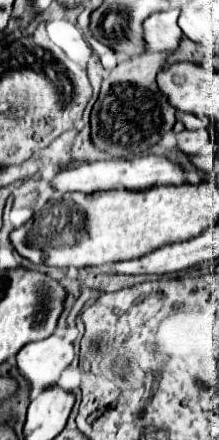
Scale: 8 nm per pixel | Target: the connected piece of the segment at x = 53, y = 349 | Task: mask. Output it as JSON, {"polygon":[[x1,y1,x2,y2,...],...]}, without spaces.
{"polygon":[[50,335,48,339,42,339,42,341,34,341,34,343,24,345,24,347,18,351,16,359,18,359,18,369,20,369,20,373,24,373,24,377,36,387,34,393,32,393,32,395,36,395,38,391,42,391,42,389,58,383,60,373,62,373,62,371,72,363,72,359,74,359,74,347,72,347,72,343,70,343,66,337]]}

